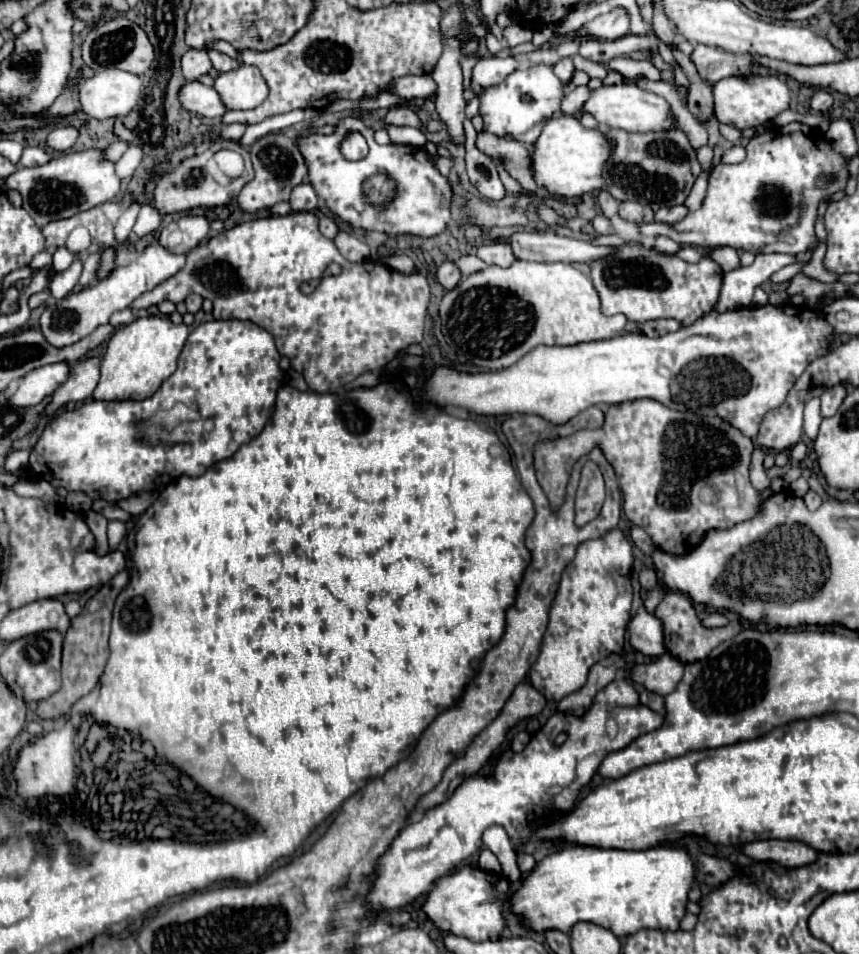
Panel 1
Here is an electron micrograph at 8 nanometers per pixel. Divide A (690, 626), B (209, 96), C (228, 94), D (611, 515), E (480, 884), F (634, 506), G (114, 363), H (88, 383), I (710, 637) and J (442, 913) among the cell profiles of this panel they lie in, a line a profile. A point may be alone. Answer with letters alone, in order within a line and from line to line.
A I
B
C
D
E J
F
G
H

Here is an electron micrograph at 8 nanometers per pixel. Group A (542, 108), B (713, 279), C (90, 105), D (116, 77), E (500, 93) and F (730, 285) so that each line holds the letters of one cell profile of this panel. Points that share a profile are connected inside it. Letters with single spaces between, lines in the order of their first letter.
A E
B
C D
F

